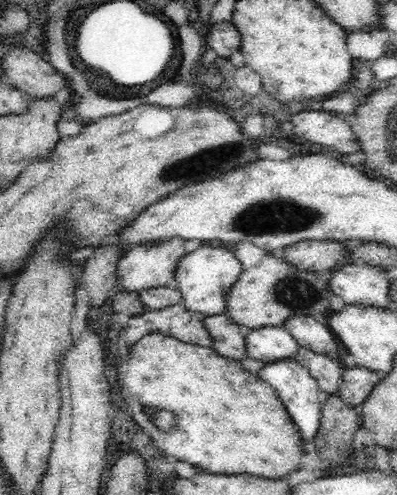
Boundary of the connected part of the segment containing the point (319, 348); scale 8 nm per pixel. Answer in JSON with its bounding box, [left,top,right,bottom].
[283,316,347,361]

